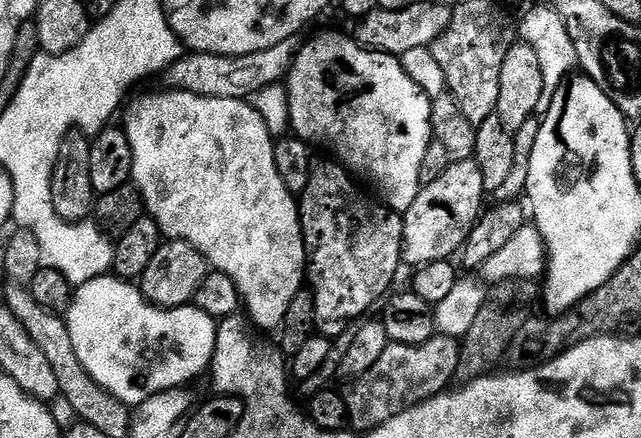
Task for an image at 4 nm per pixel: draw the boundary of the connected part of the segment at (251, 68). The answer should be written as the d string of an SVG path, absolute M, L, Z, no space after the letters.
M287 47L267 48L265 52L257 52L254 56L256 64L241 62L226 56L209 56L207 54L188 54L188 57L177 59L170 68L173 89L183 93L193 92L196 97L203 96L242 96L255 94L267 88L269 84L280 84L294 59Z

